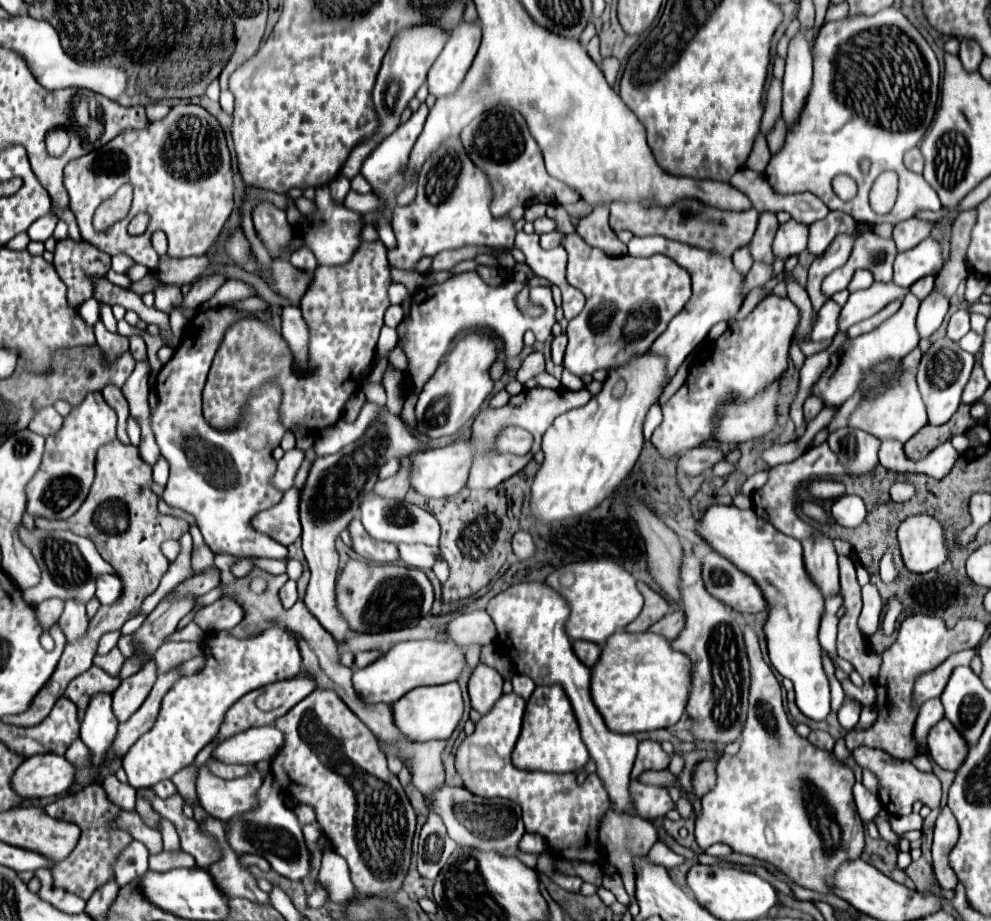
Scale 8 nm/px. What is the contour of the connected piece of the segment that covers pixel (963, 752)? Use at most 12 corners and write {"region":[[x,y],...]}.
{"region":[[950,720],[928,734],[930,758],[944,770],[958,770],[968,742]]}

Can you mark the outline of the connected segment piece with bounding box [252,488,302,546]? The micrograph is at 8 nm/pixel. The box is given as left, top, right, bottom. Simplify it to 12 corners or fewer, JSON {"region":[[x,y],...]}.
{"region":[[300,490],[252,518],[256,532],[290,546],[302,534]]}

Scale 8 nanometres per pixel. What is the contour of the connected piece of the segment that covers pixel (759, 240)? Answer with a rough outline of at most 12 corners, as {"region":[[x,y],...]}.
{"region":[[774,212],[760,214],[748,244],[754,260],[774,262],[772,240],[778,224]]}

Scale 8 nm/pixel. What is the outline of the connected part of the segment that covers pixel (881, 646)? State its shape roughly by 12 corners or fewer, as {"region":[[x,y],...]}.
{"region":[[882,628],[870,638],[876,654],[884,652],[896,636],[886,636]]}

